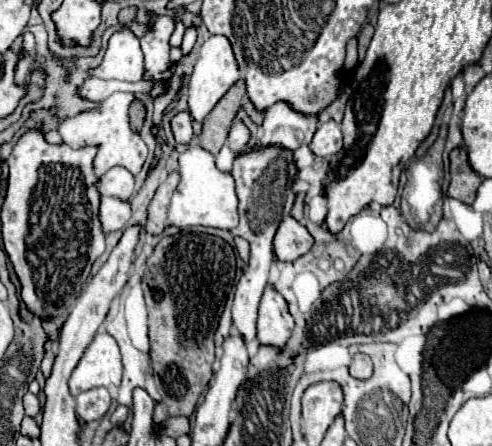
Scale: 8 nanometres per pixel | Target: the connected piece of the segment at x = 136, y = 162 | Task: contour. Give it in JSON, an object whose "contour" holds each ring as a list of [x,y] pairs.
{"contour":[[[114,92],[96,110],[82,112],[82,114],[78,114],[74,118],[64,120],[58,126],[58,132],[60,132],[62,140],[68,146],[72,146],[72,148],[80,148],[84,144],[98,144],[98,154],[96,154],[96,160],[94,160],[94,172],[96,172],[96,176],[102,176],[112,166],[124,166],[132,174],[138,174],[142,170],[144,162],[146,162],[148,148],[146,148],[144,140],[140,138],[140,134],[132,132],[130,122],[128,122],[128,108],[130,108],[132,100],[134,100],[132,94]]]}

